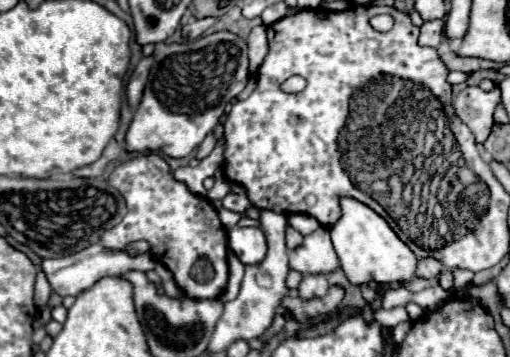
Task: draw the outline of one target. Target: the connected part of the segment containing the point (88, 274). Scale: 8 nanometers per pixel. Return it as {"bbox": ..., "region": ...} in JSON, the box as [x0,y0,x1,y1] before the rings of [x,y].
{"bbox":[40,243,156,297],"region":[[[100,243],[90,245],[78,253],[72,253],[70,257],[58,257],[58,259],[42,259],[40,269],[44,271],[50,287],[54,293],[58,293],[60,297],[66,295],[78,295],[80,291],[88,289],[90,285],[94,285],[94,281],[98,281],[104,275],[124,275],[128,271],[150,271],[156,267],[156,259],[154,255],[148,253],[140,253],[140,255],[130,255],[128,251],[116,251],[116,249],[108,249],[102,247]]]}

